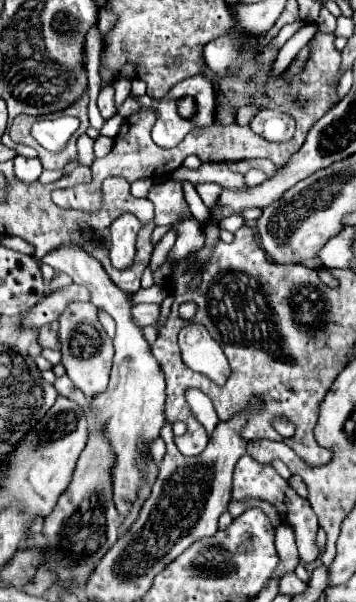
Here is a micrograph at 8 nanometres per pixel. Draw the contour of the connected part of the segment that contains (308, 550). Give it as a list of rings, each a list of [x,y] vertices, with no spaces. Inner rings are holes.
[[[243,455],[239,459],[239,463],[235,467],[235,475],[233,475],[233,501],[243,501],[243,499],[259,499],[259,501],[271,503],[279,511],[283,521],[293,529],[301,561],[311,563],[317,559],[319,551],[315,547],[315,533],[317,533],[319,525],[317,525],[317,517],[313,515],[313,509],[309,507],[309,501],[303,499],[301,495],[297,495],[289,487],[289,483],[277,475],[277,471],[271,465],[261,465],[249,455]]]

